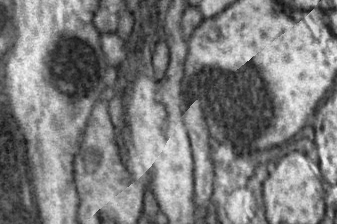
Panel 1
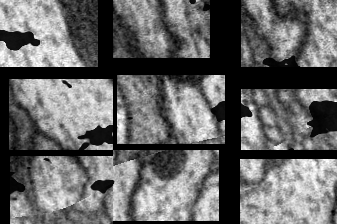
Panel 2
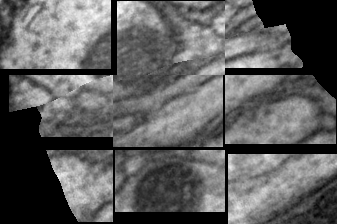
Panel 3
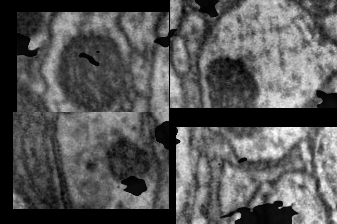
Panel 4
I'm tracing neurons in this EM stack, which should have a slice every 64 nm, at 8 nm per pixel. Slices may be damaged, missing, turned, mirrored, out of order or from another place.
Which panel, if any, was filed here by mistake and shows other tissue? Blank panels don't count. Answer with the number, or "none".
2

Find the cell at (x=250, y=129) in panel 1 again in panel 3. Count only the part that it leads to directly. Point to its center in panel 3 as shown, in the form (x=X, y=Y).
(x=79, y=44)

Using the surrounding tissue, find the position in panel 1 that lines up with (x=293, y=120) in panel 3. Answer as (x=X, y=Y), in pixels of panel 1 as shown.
(x=119, y=203)

